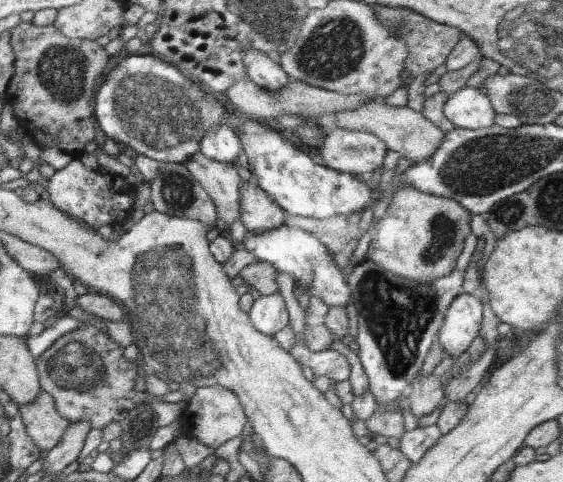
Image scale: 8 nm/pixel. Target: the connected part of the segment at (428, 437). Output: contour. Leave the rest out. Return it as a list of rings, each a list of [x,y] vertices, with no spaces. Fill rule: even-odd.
[[[437,424],[427,427],[417,427],[410,431],[405,431],[400,439],[399,451],[402,451],[411,463],[421,461],[427,449],[433,447],[441,437],[441,432]]]

